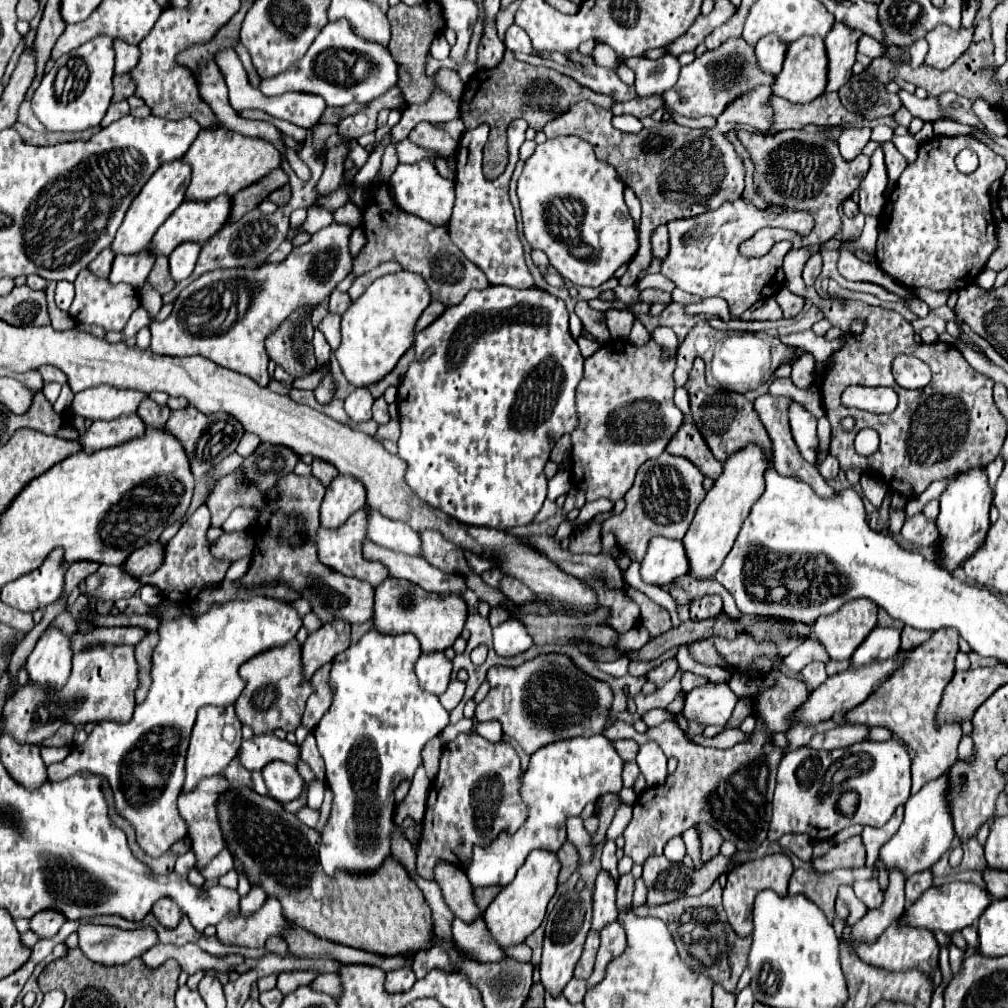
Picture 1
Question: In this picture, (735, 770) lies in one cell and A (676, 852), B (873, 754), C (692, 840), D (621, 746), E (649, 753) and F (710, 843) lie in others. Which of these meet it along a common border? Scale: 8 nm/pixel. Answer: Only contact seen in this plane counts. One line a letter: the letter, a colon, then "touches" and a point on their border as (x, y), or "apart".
A: touches (668, 841)
B: touches (773, 794)
C: touches (688, 829)
D: touches (627, 738)
E: touches (658, 744)
F: touches (713, 827)

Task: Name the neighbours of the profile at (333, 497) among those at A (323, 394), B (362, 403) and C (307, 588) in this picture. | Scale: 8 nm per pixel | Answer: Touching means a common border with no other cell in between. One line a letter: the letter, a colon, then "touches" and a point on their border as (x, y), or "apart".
A: apart
B: apart
C: touches (320, 506)

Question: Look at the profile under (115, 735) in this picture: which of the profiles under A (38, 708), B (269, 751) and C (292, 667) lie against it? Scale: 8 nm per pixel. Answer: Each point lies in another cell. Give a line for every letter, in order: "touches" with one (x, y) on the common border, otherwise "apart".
A: touches (118, 721)
B: apart
C: touches (250, 659)

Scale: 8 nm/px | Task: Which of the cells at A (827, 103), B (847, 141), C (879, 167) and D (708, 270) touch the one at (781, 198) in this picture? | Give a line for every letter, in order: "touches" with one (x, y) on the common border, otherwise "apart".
A: touches (805, 126)
B: touches (841, 154)
C: touches (866, 173)
D: touches (812, 218)

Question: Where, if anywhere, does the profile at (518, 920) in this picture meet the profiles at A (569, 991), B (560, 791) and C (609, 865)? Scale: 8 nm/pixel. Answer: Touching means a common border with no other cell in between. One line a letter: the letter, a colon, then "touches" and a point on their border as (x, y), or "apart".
A: apart
B: touches (525, 860)
C: apart

